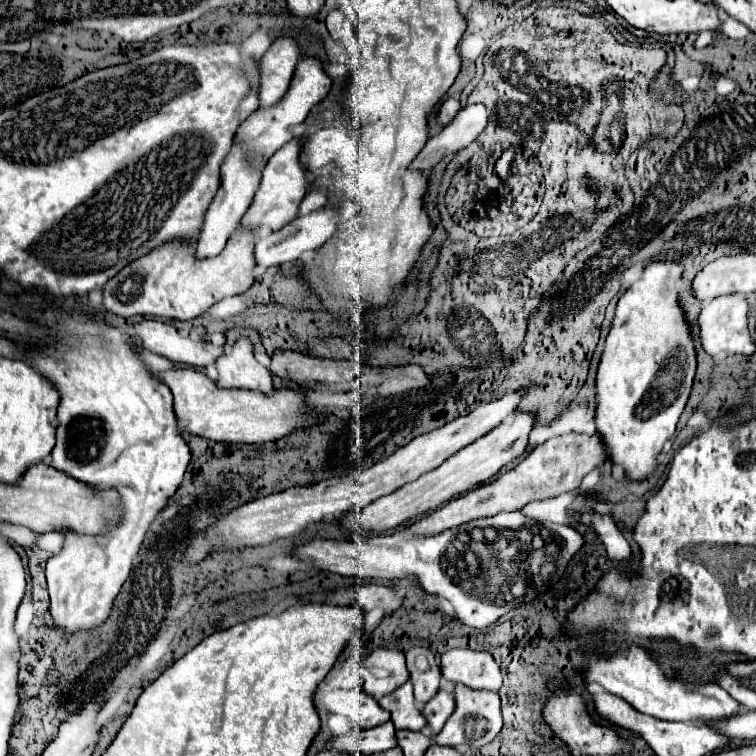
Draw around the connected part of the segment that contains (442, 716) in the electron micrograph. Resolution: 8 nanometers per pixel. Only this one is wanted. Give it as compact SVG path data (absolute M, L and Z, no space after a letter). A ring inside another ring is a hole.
M443 688L439 690L439 696L435 696L431 702L427 702L423 706L423 716L427 720L427 726L429 726L429 732L431 732L431 738L437 736L441 732L441 728L445 726L447 718L453 714L453 694L451 692L445 692Z

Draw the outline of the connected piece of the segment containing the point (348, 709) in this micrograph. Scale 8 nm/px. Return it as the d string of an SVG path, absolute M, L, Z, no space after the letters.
M333 690L323 698L323 704L329 714L343 714L359 728L375 728L389 720L387 710L373 696L357 690Z

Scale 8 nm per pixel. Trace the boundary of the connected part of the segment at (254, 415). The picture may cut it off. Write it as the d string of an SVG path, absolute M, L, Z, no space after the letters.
M173 368L173 370L165 370L165 372L153 372L155 378L159 378L159 382L167 384L171 394L173 394L173 408L175 408L175 416L177 422L183 424L183 430L189 434L195 434L199 438L205 440L213 440L213 442L235 442L235 444L255 444L255 442L269 442L269 440L279 440L279 436L283 438L285 434L289 434L291 430L299 428L299 426L311 426L317 418L311 416L305 408L303 408L303 400L305 396L301 392L293 392L293 390L275 390L271 398L267 398L265 394L251 394L249 390L217 390L215 382L211 382L205 374L195 372L195 370L183 370L183 368Z

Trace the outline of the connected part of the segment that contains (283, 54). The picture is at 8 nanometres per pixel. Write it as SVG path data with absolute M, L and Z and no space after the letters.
M277 38L261 58L259 108L275 106L289 90L299 62L299 48L291 38Z

